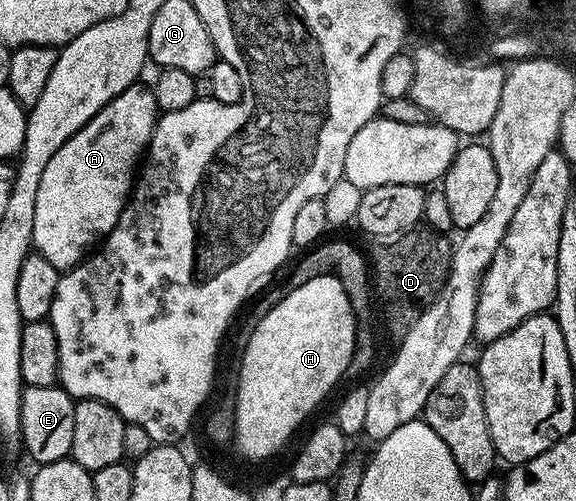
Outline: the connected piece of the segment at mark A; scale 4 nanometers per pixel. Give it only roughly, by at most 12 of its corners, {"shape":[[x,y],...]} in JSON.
{"shape":[[115,96],[47,160],[32,249],[62,272],[115,228],[159,111]]}

